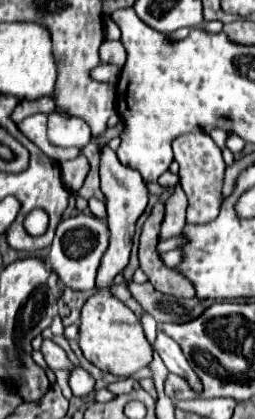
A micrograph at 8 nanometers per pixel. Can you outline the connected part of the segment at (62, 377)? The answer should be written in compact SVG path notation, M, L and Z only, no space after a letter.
M67 369L57 370L55 371L56 375L56 383L61 387L61 391L63 391L63 395L67 397L68 400L73 397L73 393L71 393L71 387L69 387L69 371Z

